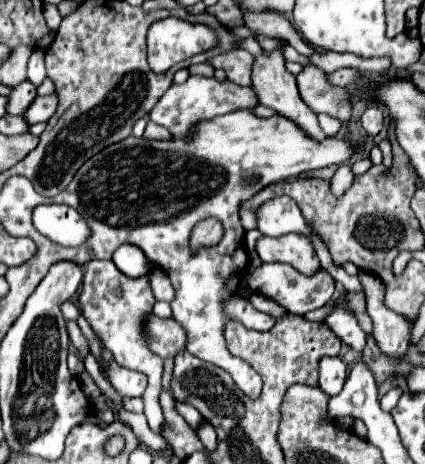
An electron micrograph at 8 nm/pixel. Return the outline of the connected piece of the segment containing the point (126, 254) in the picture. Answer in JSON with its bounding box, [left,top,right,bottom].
[113,245,151,277]

